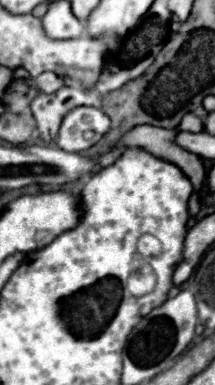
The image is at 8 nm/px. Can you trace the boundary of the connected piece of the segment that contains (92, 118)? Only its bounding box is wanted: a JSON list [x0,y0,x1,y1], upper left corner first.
[58,106,110,152]

